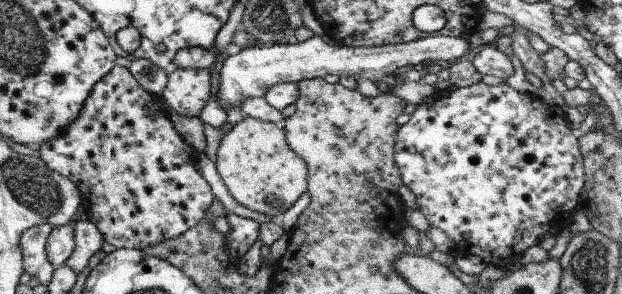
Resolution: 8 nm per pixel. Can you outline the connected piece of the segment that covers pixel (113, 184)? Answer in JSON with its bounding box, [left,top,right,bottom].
[37,65,215,249]

